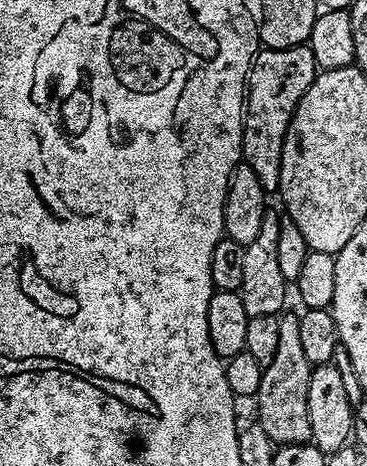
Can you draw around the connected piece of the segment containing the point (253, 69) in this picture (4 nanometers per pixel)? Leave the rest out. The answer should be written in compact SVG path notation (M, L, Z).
M308 45L288 49L262 49L250 64L244 96L244 118L240 123L240 159L256 173L267 193L279 190L282 150L288 125L300 105L300 97L312 85L316 74L312 49Z

